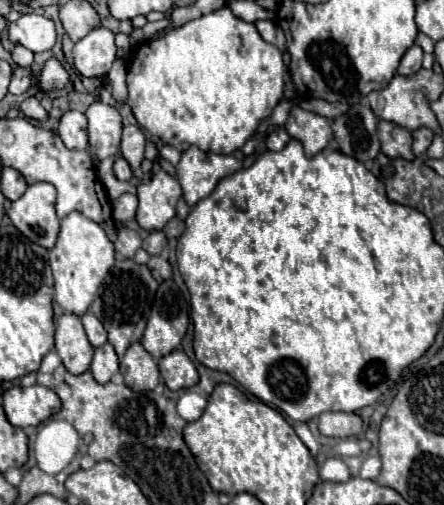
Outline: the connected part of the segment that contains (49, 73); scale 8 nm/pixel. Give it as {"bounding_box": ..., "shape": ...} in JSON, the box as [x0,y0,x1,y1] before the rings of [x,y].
{"bounding_box":[40,60,68,90],"shape":[[[48,60],[44,70],[42,70],[42,78],[40,78],[40,88],[42,90],[60,90],[68,84],[68,72],[64,70],[64,66],[58,60]]]}

